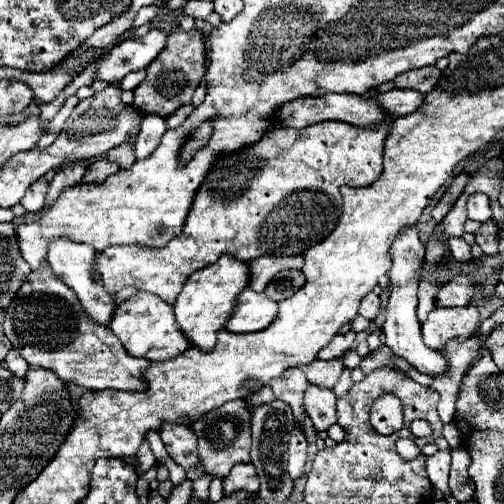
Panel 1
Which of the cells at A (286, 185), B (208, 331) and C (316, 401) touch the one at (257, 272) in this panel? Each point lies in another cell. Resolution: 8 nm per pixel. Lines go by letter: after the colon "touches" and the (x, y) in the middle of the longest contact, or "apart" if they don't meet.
A: touches (275, 254)
B: touches (248, 274)
C: apart

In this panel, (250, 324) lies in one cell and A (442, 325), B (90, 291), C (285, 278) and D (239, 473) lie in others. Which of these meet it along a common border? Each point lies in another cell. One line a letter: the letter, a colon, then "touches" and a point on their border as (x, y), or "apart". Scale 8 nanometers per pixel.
A: apart
B: apart
C: touches (269, 297)
D: apart

